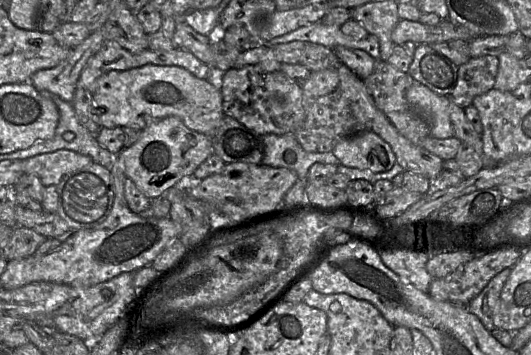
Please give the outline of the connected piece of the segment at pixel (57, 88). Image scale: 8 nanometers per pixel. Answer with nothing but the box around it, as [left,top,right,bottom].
[29,29,104,103]

